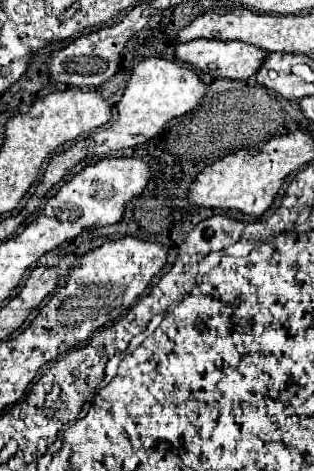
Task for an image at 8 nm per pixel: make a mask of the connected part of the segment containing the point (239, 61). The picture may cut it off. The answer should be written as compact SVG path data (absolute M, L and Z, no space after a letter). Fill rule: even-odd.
M195 39L191 43L179 43L175 47L175 57L193 65L193 67L199 67L203 73L209 73L211 77L227 77L227 79L249 79L251 75L257 73L257 69L261 69L265 57L269 53L255 47L255 45L249 45L249 43L243 43L243 41L203 41L203 39Z

